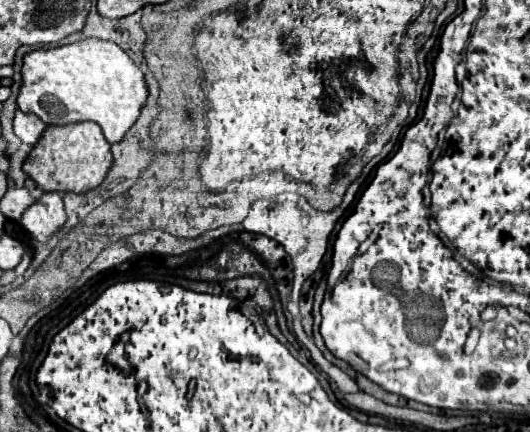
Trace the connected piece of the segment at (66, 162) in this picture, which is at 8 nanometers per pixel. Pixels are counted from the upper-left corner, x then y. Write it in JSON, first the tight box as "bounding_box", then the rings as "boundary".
{"bounding_box":[23,123,113,193],"boundary":[[[75,123],[65,127],[51,127],[51,133],[27,157],[23,169],[37,183],[41,191],[57,193],[87,193],[103,183],[113,167],[111,145],[95,123]]]}

